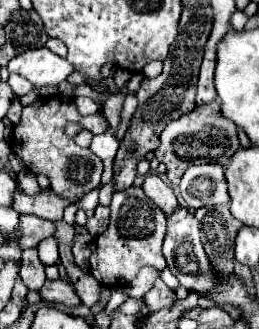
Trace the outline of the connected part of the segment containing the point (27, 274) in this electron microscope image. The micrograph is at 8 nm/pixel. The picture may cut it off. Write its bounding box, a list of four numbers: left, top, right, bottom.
[19,249,45,291]

